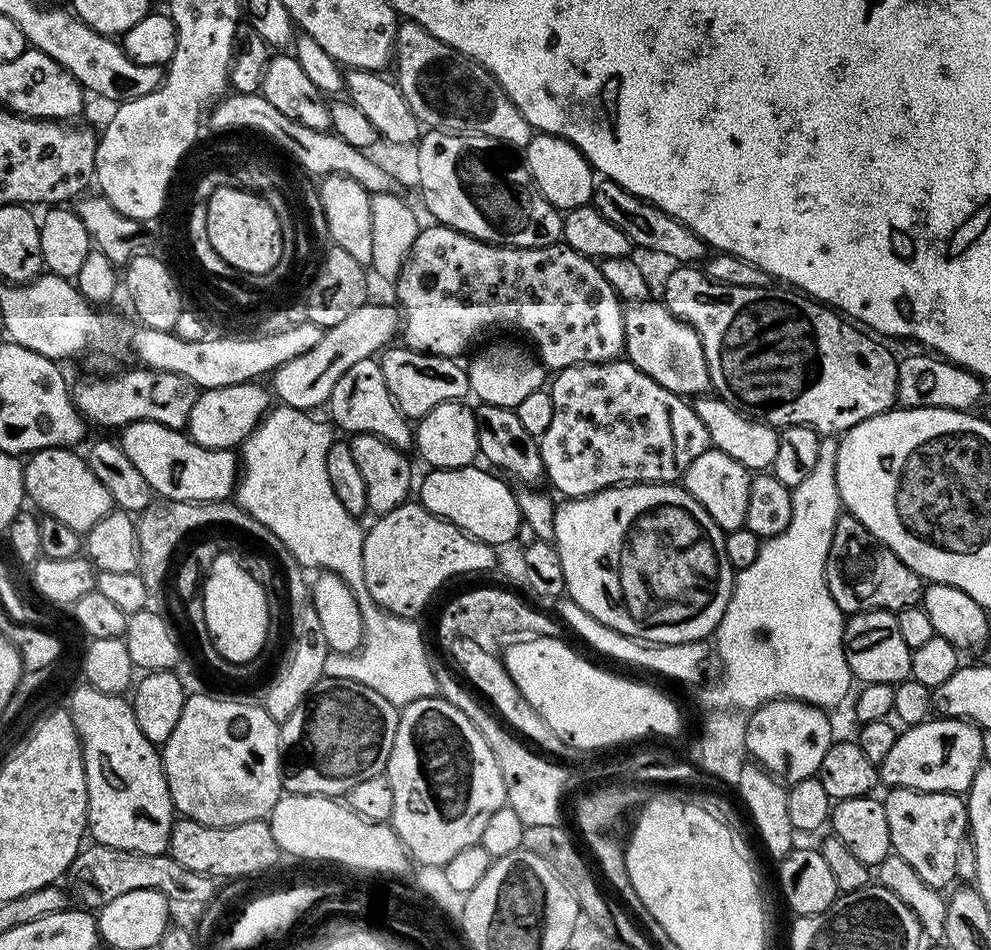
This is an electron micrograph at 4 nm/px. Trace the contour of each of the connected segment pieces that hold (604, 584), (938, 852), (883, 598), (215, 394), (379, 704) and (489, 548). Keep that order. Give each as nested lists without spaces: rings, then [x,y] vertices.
[[[679,483],[675,484],[618,484],[614,488],[607,488],[593,496],[583,496],[577,500],[565,499],[556,504],[556,517],[554,518],[554,541],[564,575],[564,587],[567,595],[586,614],[598,618],[606,626],[618,630],[622,634],[632,636],[635,640],[645,641],[653,646],[672,644],[691,644],[693,641],[703,641],[715,633],[724,617],[724,611],[732,597],[734,583],[734,570],[730,566],[730,558],[726,558],[725,532],[706,514],[706,510],[688,491]]]
[[[888,788],[883,793],[884,809],[886,810],[886,826],[890,830],[890,842],[892,843],[892,852],[902,858],[902,862],[906,862],[918,874],[918,878],[922,878],[922,882],[926,882],[931,888],[937,890],[943,889],[943,884],[948,884],[952,880],[952,875],[956,872],[956,859],[960,856],[960,843],[965,843],[966,831],[968,827],[968,807],[963,795],[955,792],[919,792],[918,790],[910,790],[909,788]]]
[[[841,514],[838,522],[834,526],[834,538],[830,538],[830,554],[826,558],[826,586],[830,590],[830,598],[840,607],[840,611],[845,614],[853,612],[894,612],[897,613],[902,608],[911,608],[921,599],[922,581],[902,558],[894,554],[862,522],[858,522],[853,516]]]
[[[249,382],[203,389],[194,402],[194,410],[190,410],[187,435],[191,436],[194,442],[198,442],[198,446],[239,449],[270,411],[270,392],[262,385],[260,382]]]
[[[337,680],[328,687],[332,688],[321,687],[313,691],[279,725],[285,793],[340,798],[352,792],[358,782],[385,775],[390,750],[394,750],[394,734],[398,734],[400,714],[397,705],[386,702],[382,694],[370,690],[370,686],[362,686],[356,680]]]
[[[419,502],[399,504],[384,516],[376,516],[373,521],[372,529],[369,527],[364,534],[362,574],[366,578],[366,590],[370,590],[370,598],[374,598],[374,602],[378,602],[385,612],[409,618],[419,617],[419,612],[431,602],[432,595],[447,580],[464,576],[467,572],[484,572],[487,568],[497,567],[497,553],[493,545],[483,544],[458,526],[430,514],[430,510],[426,510]]]

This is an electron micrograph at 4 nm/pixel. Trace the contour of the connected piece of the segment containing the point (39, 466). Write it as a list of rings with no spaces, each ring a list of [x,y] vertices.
[[[43,448],[31,453],[24,464],[24,491],[27,499],[31,503],[33,500],[44,516],[53,516],[58,522],[66,522],[70,530],[81,534],[87,534],[114,508],[110,490],[98,482],[87,459],[72,448]]]

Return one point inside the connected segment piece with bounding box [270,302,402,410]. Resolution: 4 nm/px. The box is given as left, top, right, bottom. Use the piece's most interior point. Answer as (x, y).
(306, 382)

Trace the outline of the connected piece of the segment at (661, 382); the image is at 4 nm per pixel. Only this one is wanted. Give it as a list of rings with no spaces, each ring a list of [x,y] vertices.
[[[655,298],[629,303],[623,311],[626,358],[642,370],[642,374],[654,378],[658,386],[685,398],[699,398],[712,388],[704,347],[687,320],[679,320]]]

